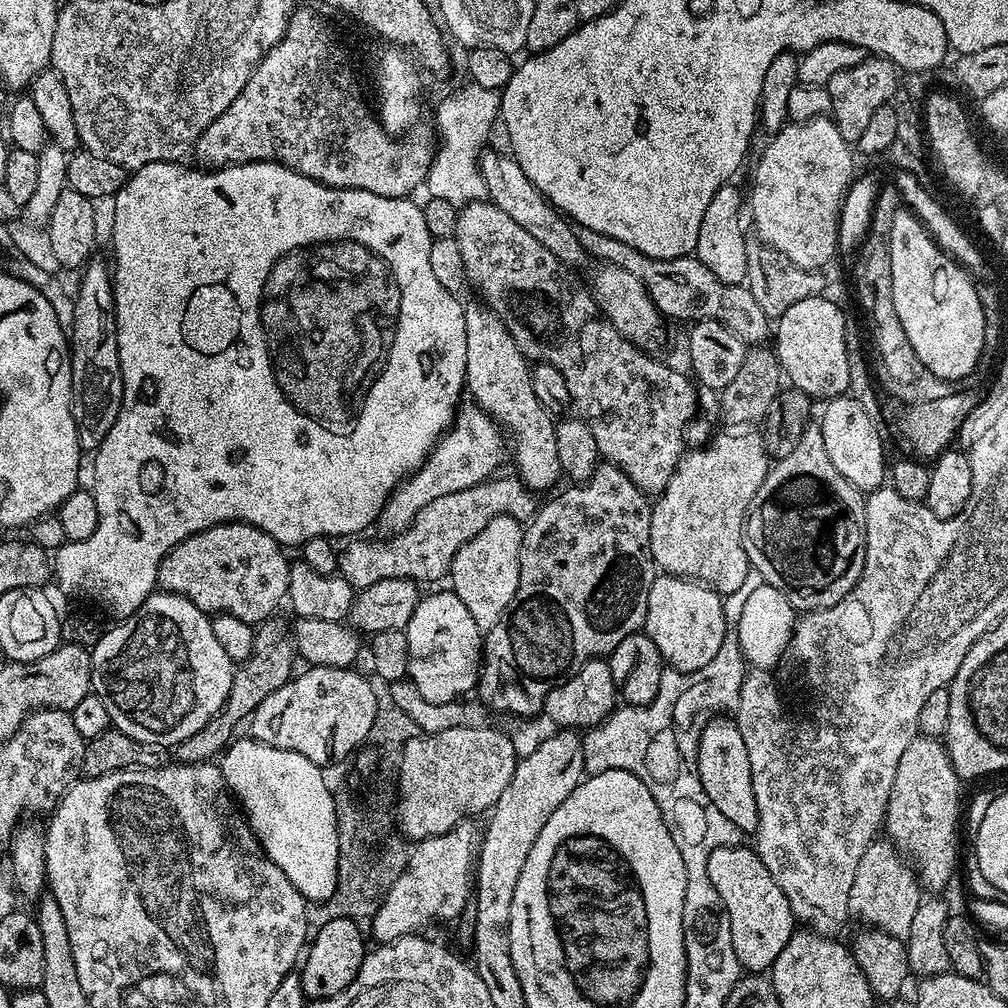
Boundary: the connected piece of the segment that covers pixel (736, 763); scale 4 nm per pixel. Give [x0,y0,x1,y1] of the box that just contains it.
[696,715,758,834]

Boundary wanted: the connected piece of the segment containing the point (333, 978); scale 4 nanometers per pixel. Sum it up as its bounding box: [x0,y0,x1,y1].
[298,918,366,1001]

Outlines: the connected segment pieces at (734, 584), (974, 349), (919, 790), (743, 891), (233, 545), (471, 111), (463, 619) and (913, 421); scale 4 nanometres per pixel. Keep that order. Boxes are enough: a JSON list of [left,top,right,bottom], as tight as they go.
[[650,430,770,597],[890,210,986,382],[882,734,962,890],[708,847,798,974],[156,524,290,626],[424,82,500,208],[406,592,482,702],[880,387,982,462]]

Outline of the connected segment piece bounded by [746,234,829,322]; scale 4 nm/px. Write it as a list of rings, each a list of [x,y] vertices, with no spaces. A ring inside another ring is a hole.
[[[755,234],[749,235],[746,239],[746,274],[748,275],[746,287],[750,294],[754,294],[762,314],[766,314],[772,322],[786,314],[790,306],[806,298],[823,296],[829,291],[828,280],[823,276],[825,274],[823,271],[803,268],[795,262],[790,262],[790,258],[782,254],[782,250],[774,250]]]

